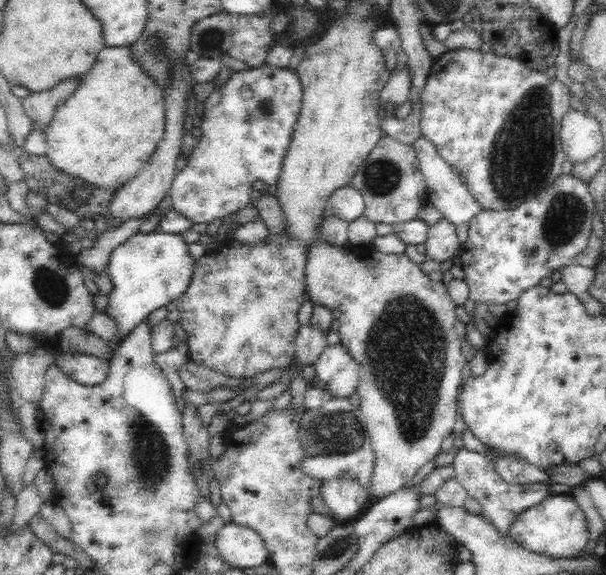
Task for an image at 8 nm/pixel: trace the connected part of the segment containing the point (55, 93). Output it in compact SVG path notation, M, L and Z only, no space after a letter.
M80 77L66 79L66 81L56 84L56 87L48 89L48 91L38 91L22 98L21 104L25 114L31 121L37 121L45 130L50 125L58 105L64 103L72 95L79 83Z

